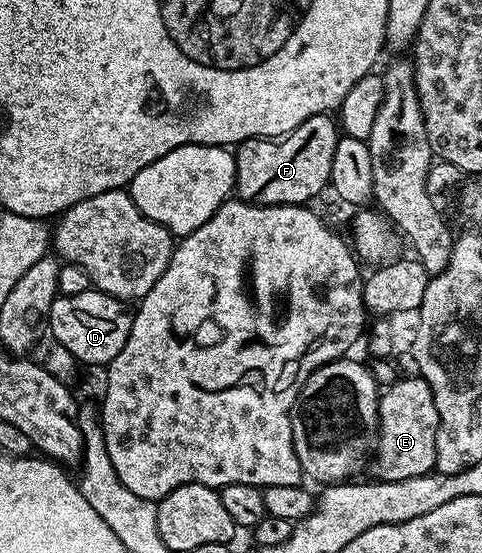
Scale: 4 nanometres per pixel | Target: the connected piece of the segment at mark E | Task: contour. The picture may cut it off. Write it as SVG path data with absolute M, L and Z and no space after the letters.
M398 378L397 381L386 386L379 395L379 442L375 448L375 460L377 459L377 475L378 480L386 479L387 481L403 481L407 477L419 477L420 475L428 475L436 468L437 465L437 430L439 429L439 413L435 409L435 397L431 385L427 385L427 381L423 378Z

